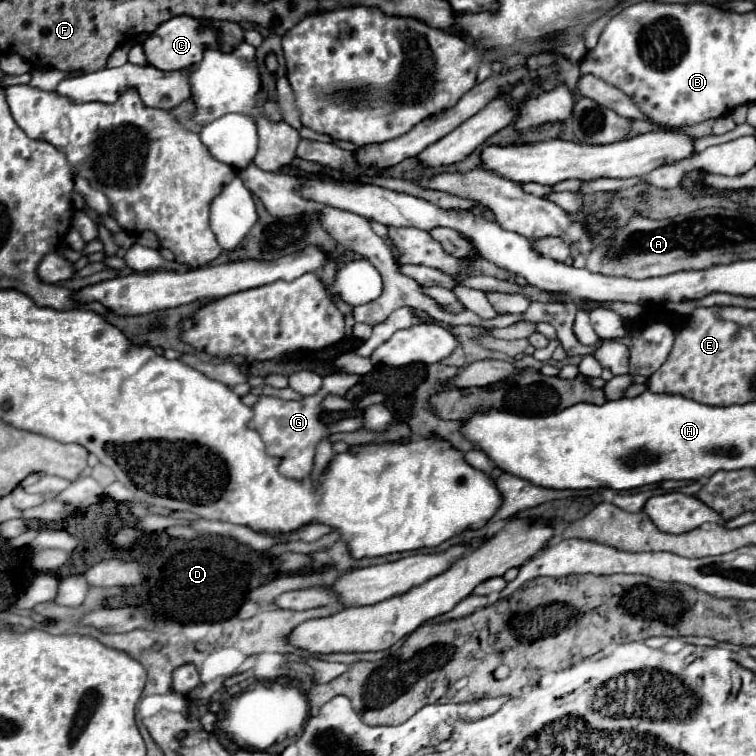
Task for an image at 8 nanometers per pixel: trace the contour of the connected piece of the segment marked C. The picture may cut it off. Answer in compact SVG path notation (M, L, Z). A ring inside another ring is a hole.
M174 17L166 23L162 23L150 37L144 41L144 53L150 65L162 71L176 71L186 69L196 63L200 63L200 57L204 55L204 45L216 45L216 37L220 37L218 27L208 19L196 19L196 17ZM200 25L208 25L208 29L200 29Z

